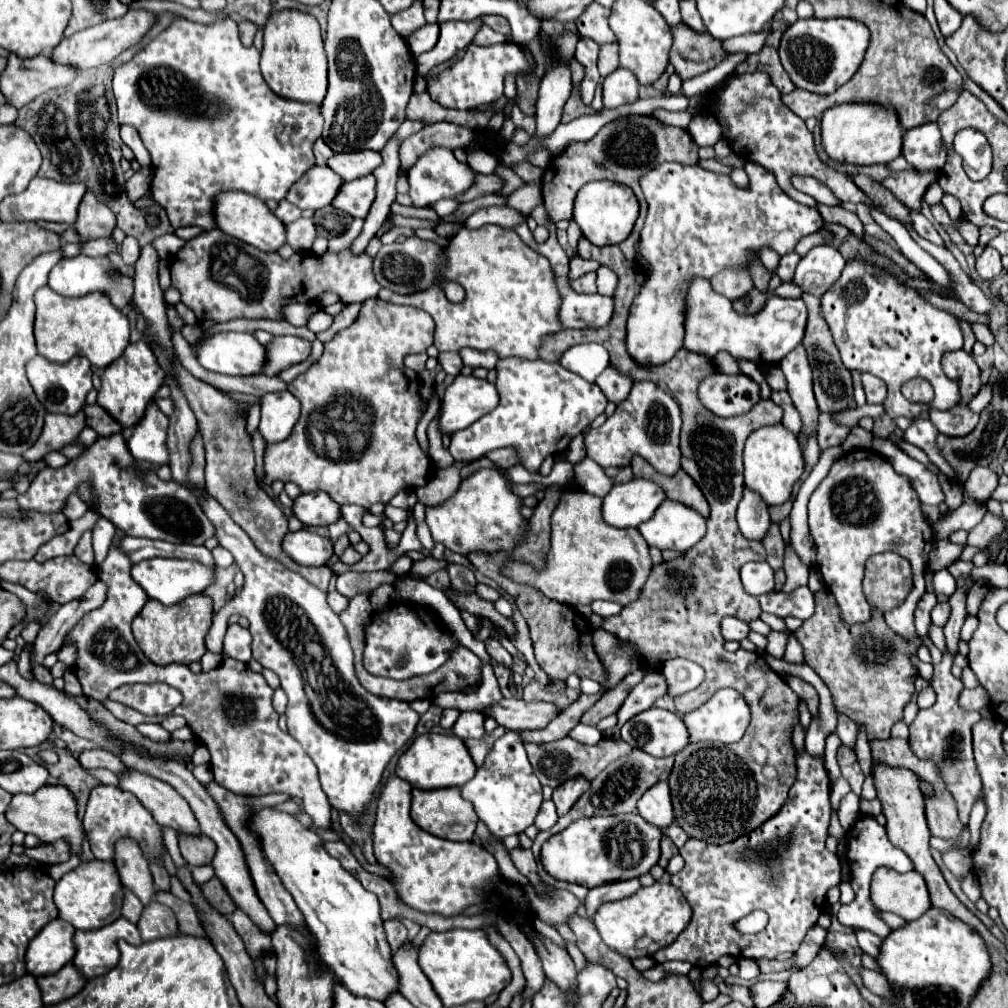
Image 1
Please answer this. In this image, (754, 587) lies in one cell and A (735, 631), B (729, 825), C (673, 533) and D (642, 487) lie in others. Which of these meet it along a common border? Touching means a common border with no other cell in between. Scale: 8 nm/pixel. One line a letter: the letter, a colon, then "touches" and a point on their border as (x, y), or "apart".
A: apart
B: touches (741, 580)
C: apart
D: apart

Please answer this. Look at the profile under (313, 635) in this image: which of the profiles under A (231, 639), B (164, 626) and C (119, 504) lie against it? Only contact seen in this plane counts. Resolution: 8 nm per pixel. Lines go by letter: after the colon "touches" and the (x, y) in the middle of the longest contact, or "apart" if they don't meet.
A: touches (251, 642)
B: touches (211, 623)
C: touches (204, 512)

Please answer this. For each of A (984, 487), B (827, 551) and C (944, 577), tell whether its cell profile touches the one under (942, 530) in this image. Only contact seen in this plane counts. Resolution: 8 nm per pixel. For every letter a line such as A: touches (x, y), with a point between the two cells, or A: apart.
A: touches (974, 501)
B: touches (934, 532)
C: apart

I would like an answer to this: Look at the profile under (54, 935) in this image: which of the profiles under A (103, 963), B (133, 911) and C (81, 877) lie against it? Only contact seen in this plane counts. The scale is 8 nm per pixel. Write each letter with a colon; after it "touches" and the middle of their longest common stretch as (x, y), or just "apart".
A: touches (75, 946)
B: apart
C: touches (68, 922)

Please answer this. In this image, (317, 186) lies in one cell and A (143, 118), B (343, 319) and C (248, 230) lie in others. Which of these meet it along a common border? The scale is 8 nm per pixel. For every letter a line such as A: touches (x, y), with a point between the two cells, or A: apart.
A: touches (297, 180)
B: apart
C: apart

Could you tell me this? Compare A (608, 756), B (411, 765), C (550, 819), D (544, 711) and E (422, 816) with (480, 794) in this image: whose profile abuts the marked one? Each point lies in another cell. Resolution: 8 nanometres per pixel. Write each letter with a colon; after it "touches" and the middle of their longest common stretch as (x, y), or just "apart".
A: touches (531, 765)
B: touches (471, 778)
C: touches (537, 812)
D: touches (516, 729)
E: touches (470, 802)

